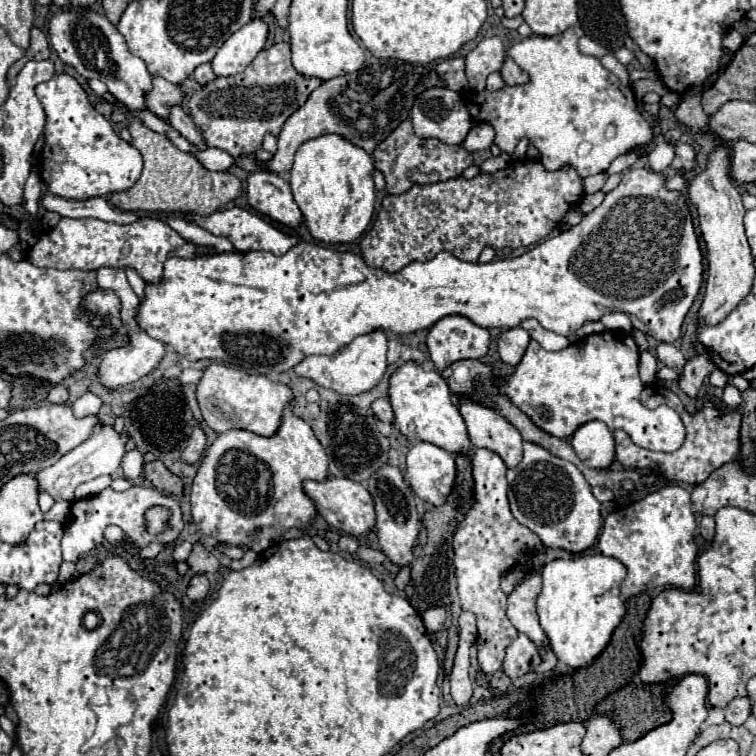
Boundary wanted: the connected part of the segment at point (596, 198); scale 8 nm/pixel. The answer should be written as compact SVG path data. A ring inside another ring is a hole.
M595 192L595 194L585 196L585 198L581 200L581 212L583 212L583 214L589 214L591 210L595 210L595 208L603 202L603 198L605 198L603 192Z

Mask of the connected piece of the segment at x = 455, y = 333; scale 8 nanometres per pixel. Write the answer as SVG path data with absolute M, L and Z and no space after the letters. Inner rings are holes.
M445 316L427 334L431 362L441 372L453 362L483 358L489 350L489 330L465 316Z

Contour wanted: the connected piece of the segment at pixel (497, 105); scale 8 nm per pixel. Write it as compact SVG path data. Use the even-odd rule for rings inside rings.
M571 26L559 36L531 36L513 44L507 56L523 66L531 80L523 86L505 86L497 92L467 92L463 98L475 120L495 128L495 144L503 152L513 154L517 140L527 138L541 152L545 170L553 172L571 166L579 178L587 178L607 172L615 158L649 144L653 132L619 78L603 68L599 58L579 50L577 42L581 36L583 30Z

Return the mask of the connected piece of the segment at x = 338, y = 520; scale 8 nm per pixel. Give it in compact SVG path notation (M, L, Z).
M327 476L327 480L317 482L317 480L305 480L303 482L305 494L313 500L317 512L325 518L325 522L337 530L343 530L353 536L361 536L367 530L373 528L375 524L375 510L373 510L373 500L371 494L355 480L349 478L337 478L337 476Z

